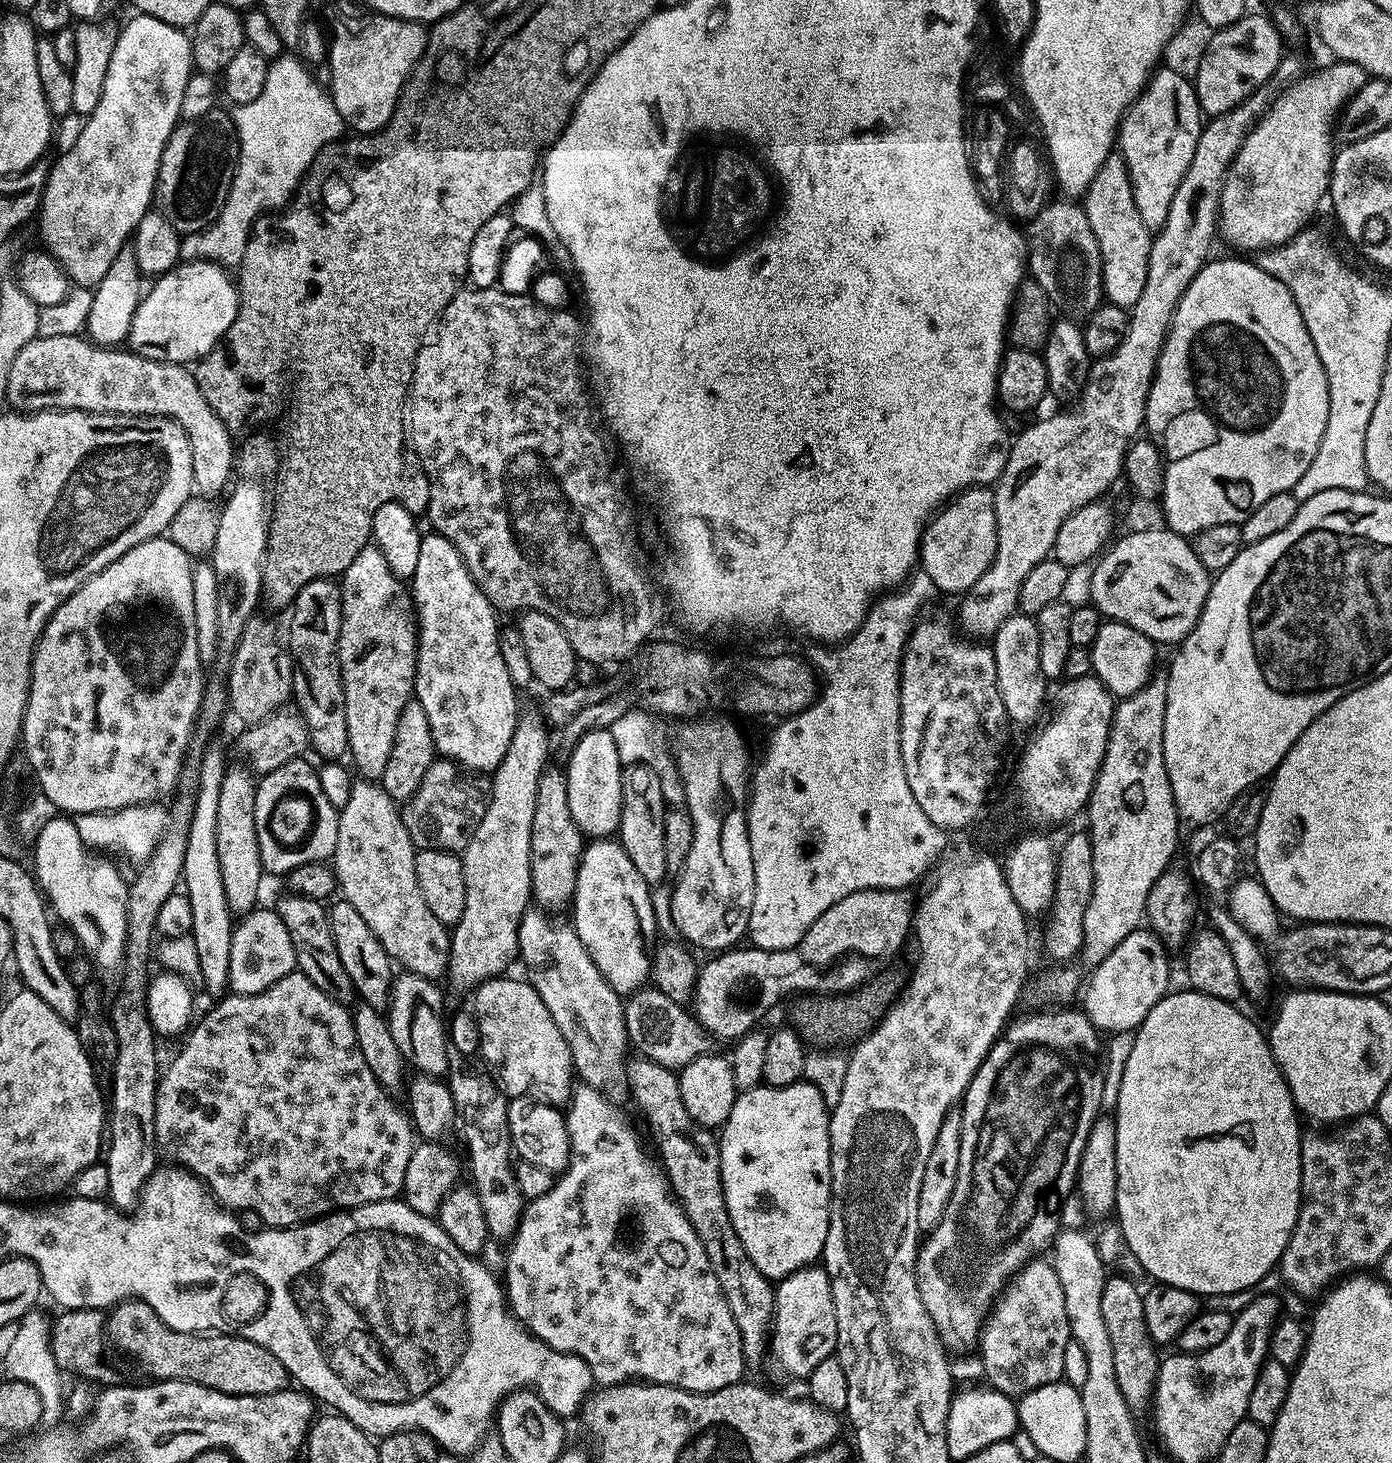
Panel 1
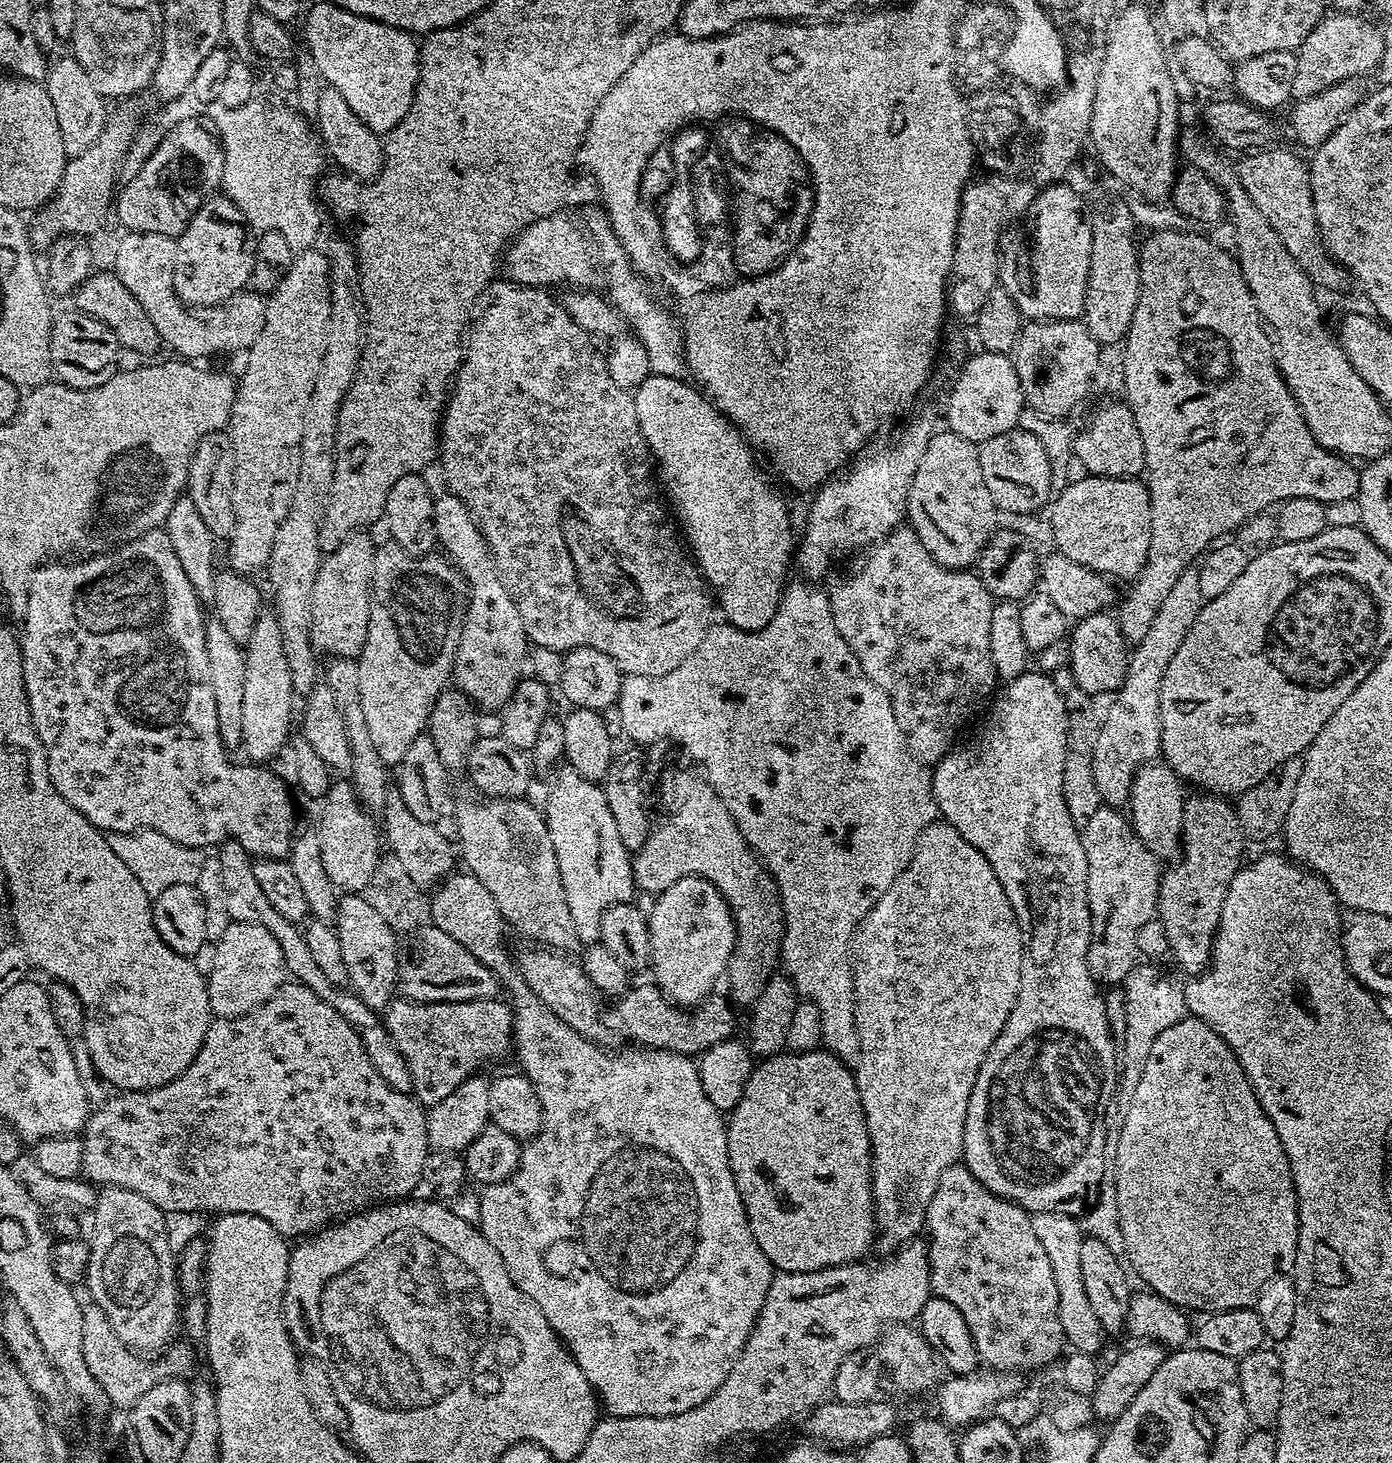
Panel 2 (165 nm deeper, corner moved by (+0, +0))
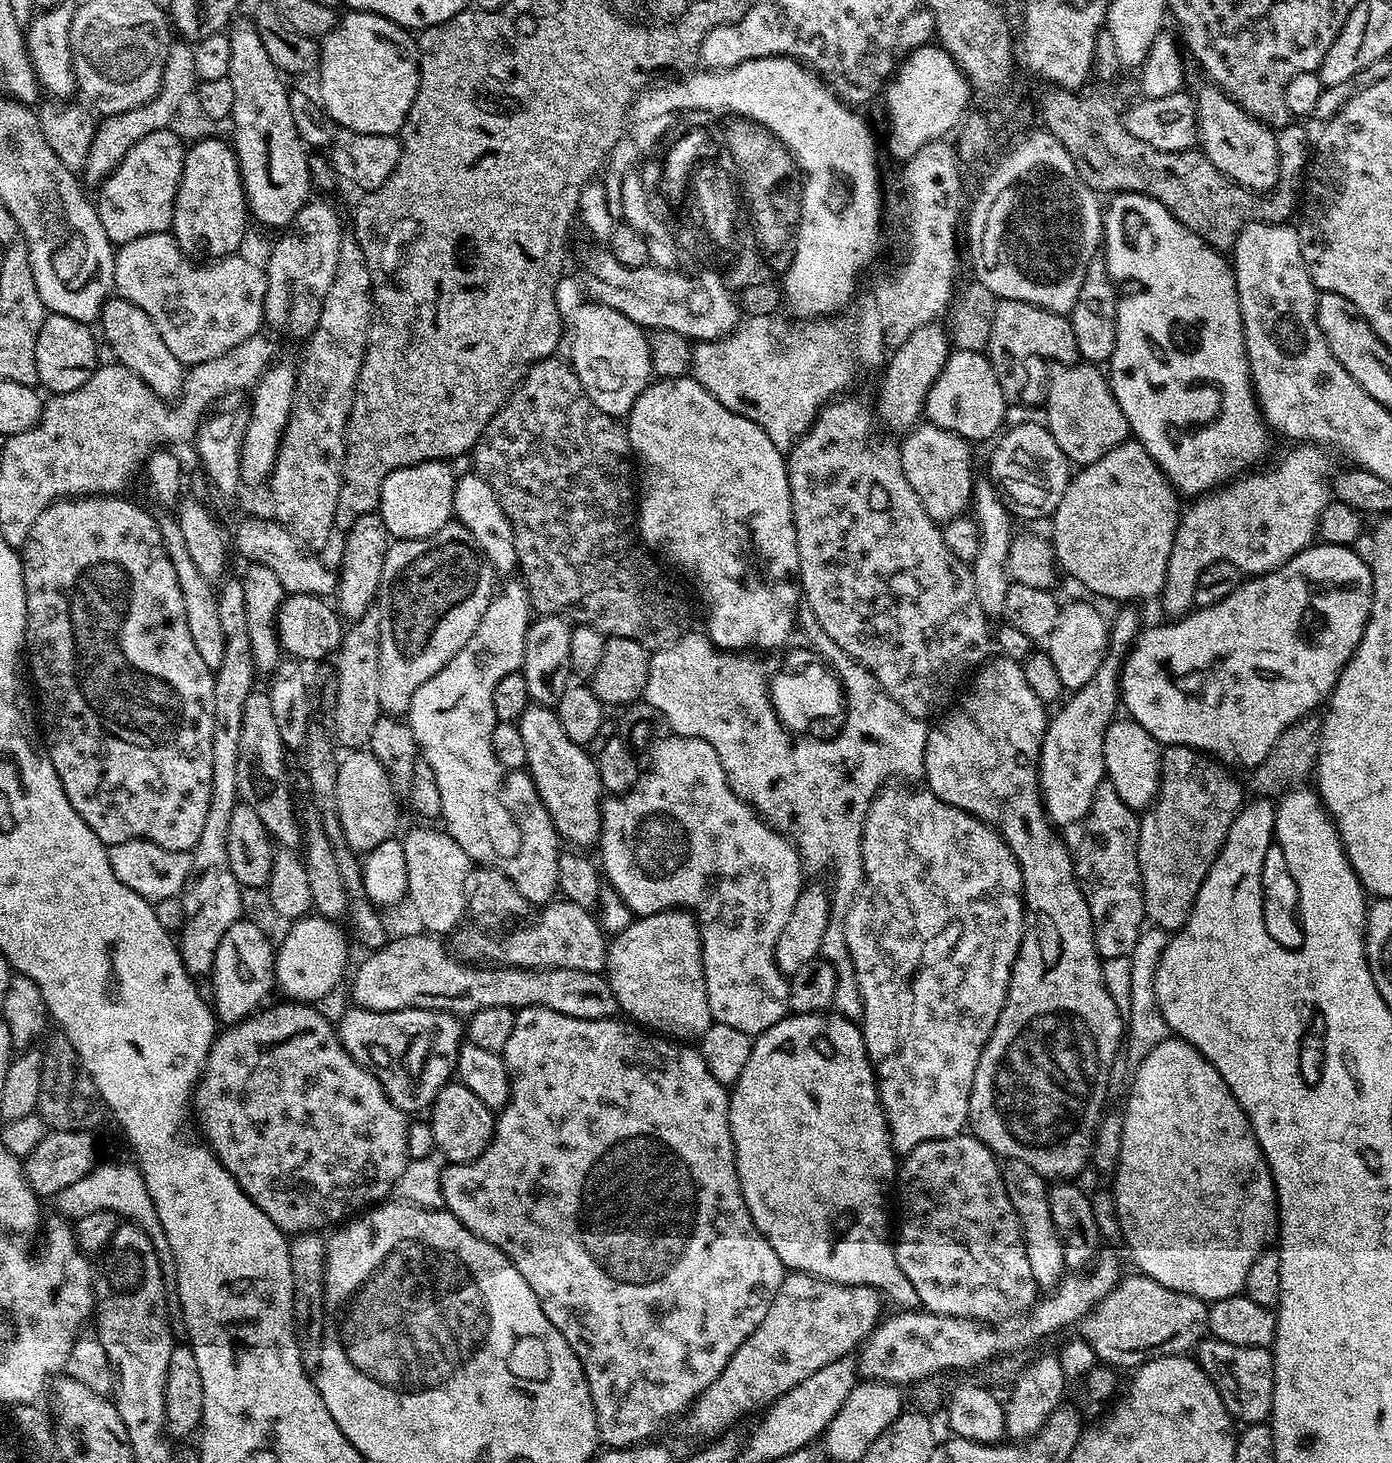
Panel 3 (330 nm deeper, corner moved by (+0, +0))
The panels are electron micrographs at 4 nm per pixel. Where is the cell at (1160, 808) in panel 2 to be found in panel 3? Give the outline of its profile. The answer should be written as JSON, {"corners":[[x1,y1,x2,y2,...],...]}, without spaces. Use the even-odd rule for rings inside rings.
{"corners":[[1117,718,1107,728,1103,736,1103,762,1106,778,1114,786,1122,802,1137,812,1147,809,1156,797,1160,780,1160,753,1162,751,1154,737,1136,720,1131,718]]}

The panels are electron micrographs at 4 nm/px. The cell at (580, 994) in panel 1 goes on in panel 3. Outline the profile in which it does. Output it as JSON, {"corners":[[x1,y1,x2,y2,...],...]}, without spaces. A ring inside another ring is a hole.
{"corners":[[523,579,506,581,504,593,493,595,486,606,486,614,482,614,482,622,478,630,474,630,470,642,466,642,466,646,462,646,462,650,458,650,458,654,454,654,454,658,450,658,450,662,434,674,434,678,430,678,430,682,422,682,422,686,418,686,406,719,414,730,419,755,436,775,442,798,440,816,447,833,462,846,473,862,506,874,529,905,543,906,558,892,562,840,531,776,524,770,504,768,498,758,494,758,494,746,490,746,490,734,494,734,494,726,498,723,494,710,495,687,506,675,523,669,526,634,533,619,532,600,528,597]]}

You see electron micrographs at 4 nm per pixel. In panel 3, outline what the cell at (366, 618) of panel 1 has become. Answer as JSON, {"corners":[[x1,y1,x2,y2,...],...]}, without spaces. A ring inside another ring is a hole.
{"corners":[[449,522,434,534,421,540,396,540,389,543,380,579,380,592,385,596,380,618,380,669,378,698,381,709,389,716,403,717,422,682,430,682,478,630,482,614,492,600,493,561,482,551,465,524]]}

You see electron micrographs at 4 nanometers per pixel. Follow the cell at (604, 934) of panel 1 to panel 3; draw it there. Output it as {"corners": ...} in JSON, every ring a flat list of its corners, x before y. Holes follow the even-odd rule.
{"corners":[[529,703,518,723,526,745,526,771,550,814,552,825,567,843,569,840,588,850,600,839,600,809,605,795,593,753,588,753,587,747,570,742,553,709]]}

